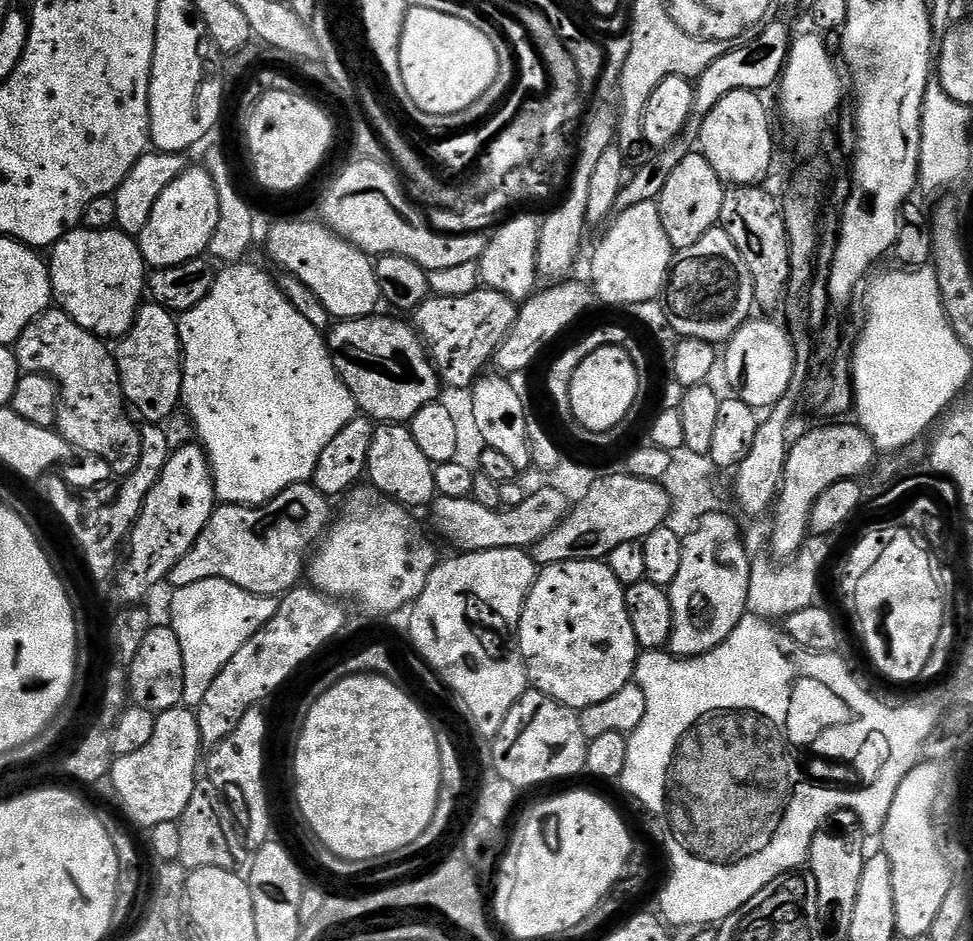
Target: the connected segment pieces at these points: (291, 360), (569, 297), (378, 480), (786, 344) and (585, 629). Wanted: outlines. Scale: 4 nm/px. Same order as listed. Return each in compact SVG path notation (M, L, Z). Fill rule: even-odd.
M229 263L221 267L216 273L214 286L210 286L210 294L206 294L206 298L202 298L198 306L179 313L176 326L180 335L180 354L184 369L180 403L193 420L196 427L196 440L208 456L216 499L220 504L267 504L278 494L282 494L282 490L311 481L314 470L322 458L322 450L326 450L326 446L330 446L332 439L358 415L354 398L334 366L325 333L321 329L310 326L310 322L306 322L306 318L302 318L302 314L298 314L298 310L290 306L286 294L282 294L279 283L275 279L271 280L262 269L246 263Z
M556 282L545 292L537 291L519 305L514 326L508 331L508 336L496 349L494 364L504 374L520 372L528 368L536 360L536 355L547 346L551 340L556 340L588 307L594 303L594 292L587 283Z
M407 423L376 424L374 438L370 438L370 454L366 469L366 480L371 487L409 510L427 509L438 495L434 486L435 473L436 465L430 462L430 458L426 458L426 454L422 454Z
M772 318L756 319L749 319L727 341L728 353L722 356L722 372L724 368L730 383L740 384L739 400L751 408L768 410L782 399L790 386L790 378L794 373L795 346L784 324L775 324Z
M571 560L539 569L524 603L518 633L528 682L535 691L554 698L567 708L579 710L598 706L598 702L606 702L606 698L618 694L622 686L633 683L638 645L626 610L625 591L625 585L614 578L614 570L610 570L604 560Z

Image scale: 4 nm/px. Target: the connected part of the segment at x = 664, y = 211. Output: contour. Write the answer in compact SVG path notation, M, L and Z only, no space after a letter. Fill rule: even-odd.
M692 151L674 168L658 199L662 225L673 249L694 246L702 234L719 225L725 187L718 174L714 174L714 166L699 151Z

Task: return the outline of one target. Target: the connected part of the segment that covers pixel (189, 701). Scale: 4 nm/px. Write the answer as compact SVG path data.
M206 578L206 582L182 586L171 594L170 627L178 634L178 646L182 646L182 701L194 710L210 691L210 682L218 678L222 666L274 618L278 600L274 596L250 594L222 578Z

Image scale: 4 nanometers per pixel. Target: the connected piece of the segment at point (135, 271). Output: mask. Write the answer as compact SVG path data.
M80 226L53 244L50 255L52 295L67 316L108 342L131 332L146 292L144 256L133 237L115 227L90 230Z

